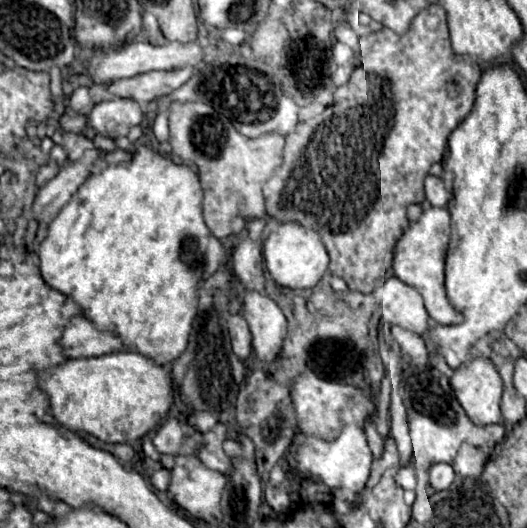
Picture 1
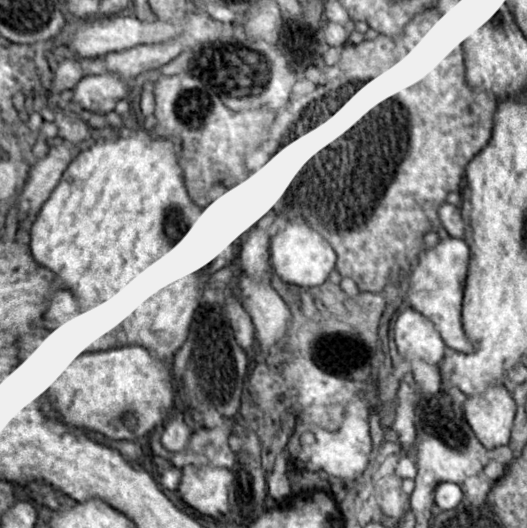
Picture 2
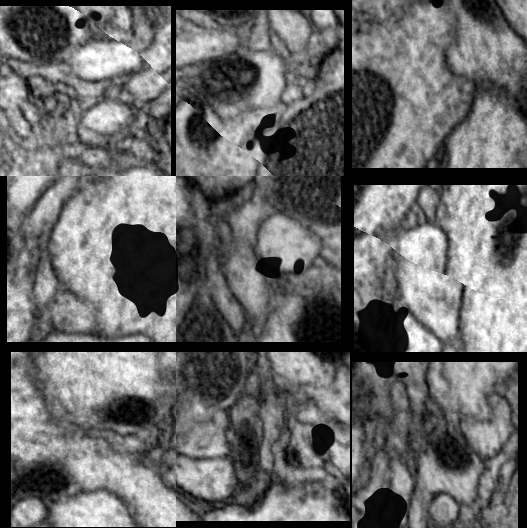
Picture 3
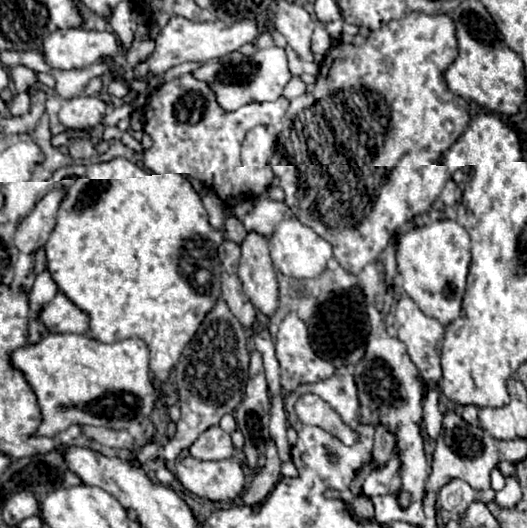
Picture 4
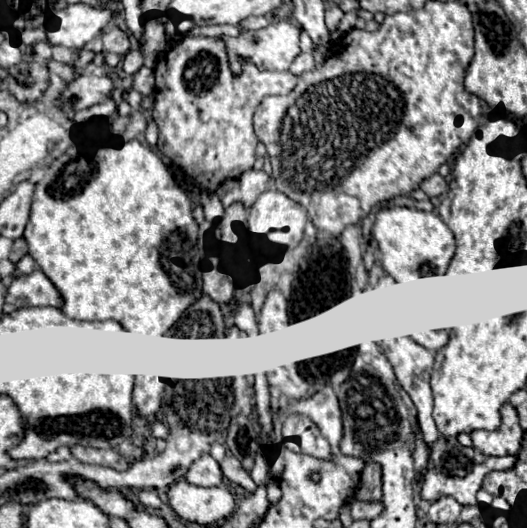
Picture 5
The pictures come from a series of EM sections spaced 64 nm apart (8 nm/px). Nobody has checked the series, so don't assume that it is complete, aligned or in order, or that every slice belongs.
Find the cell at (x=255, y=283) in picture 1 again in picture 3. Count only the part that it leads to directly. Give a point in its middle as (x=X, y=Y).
(x=245, y=222)

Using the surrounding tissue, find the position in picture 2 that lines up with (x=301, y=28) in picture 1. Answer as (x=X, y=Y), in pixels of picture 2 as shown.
(x=293, y=8)

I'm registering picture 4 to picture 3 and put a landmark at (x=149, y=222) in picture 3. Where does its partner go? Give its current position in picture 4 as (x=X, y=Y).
(x=148, y=225)

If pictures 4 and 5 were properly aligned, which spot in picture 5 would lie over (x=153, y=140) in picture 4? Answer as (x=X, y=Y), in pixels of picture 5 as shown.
(x=164, y=115)

